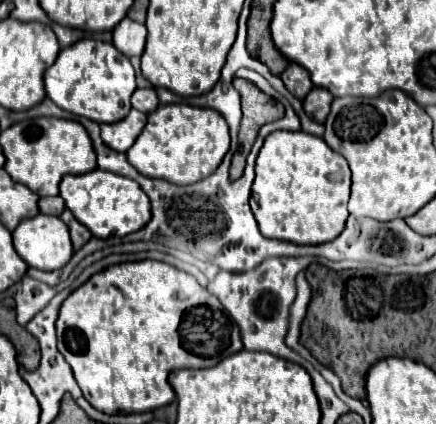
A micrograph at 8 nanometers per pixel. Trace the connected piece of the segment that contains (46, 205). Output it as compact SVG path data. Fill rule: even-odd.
M43 197L43 199L39 199L39 209L45 215L57 215L59 217L65 209L65 203L61 197Z

